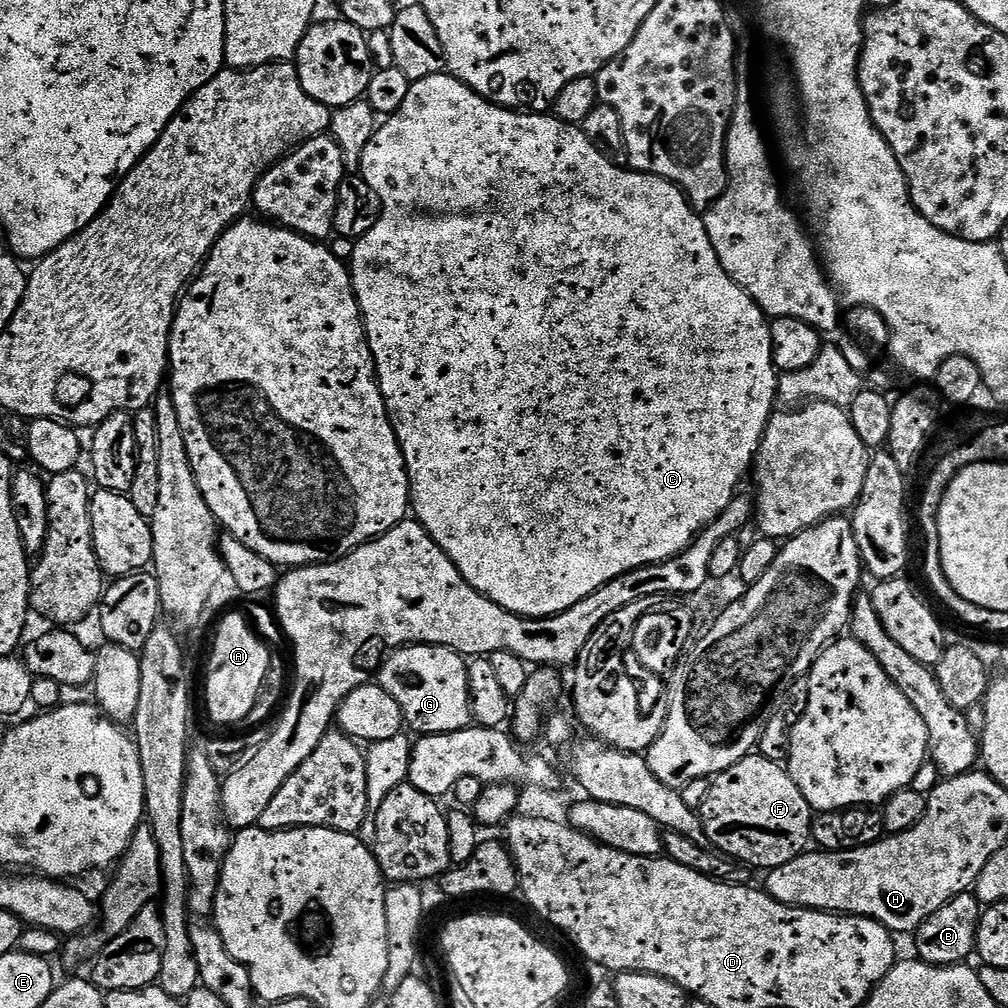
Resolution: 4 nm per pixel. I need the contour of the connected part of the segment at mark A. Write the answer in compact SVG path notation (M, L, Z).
M228 612L216 628L212 657L208 660L208 677L204 680L204 704L216 724L240 724L256 708L260 691L272 668L272 652L260 641L252 624L240 612Z

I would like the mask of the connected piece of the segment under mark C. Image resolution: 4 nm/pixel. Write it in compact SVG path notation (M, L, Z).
M447 71L412 81L406 102L402 102L395 116L387 117L375 129L372 140L362 150L358 172L380 200L380 217L374 230L354 243L350 259L352 293L356 296L360 314L364 318L364 334L368 338L368 349L372 351L372 361L376 363L376 381L380 384L380 393L392 420L392 429L396 431L400 451L404 454L411 511L434 538L434 542L442 546L450 562L458 566L462 578L466 578L474 590L514 614L543 618L557 616L570 610L570 606L578 606L582 598L590 598L590 594L614 582L614 578L663 560L672 560L679 552L686 551L708 524L719 518L730 502L736 499L736 487L743 482L747 472L749 475L753 471L768 420L778 404L778 369L772 362L769 317L752 301L750 294L746 294L746 290L738 287L726 274L726 270L722 270L722 262L718 262L718 254L714 254L710 234L706 234L703 215L688 203L684 191L661 176L649 176L647 172L625 170L612 164L605 156L598 154L594 146L590 146L590 138L586 138L583 127L564 124L551 114L525 114L520 110L492 104Z

